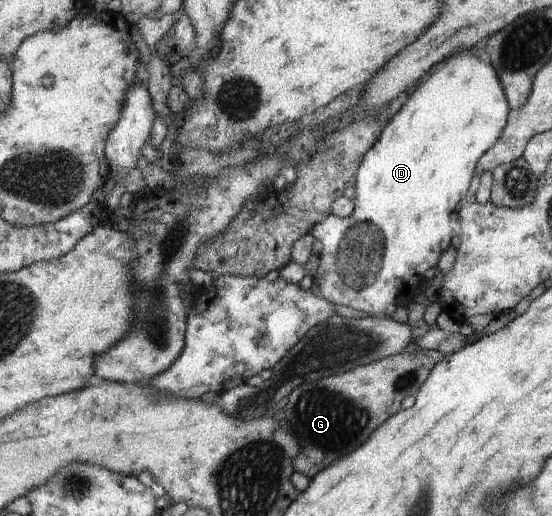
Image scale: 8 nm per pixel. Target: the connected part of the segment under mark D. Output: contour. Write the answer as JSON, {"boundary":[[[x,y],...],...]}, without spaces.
{"boundary":[[[473,49],[457,52],[451,58],[447,57],[440,62],[439,70],[433,71],[417,83],[416,89],[409,94],[409,98],[405,104],[401,106],[395,116],[387,122],[387,126],[383,128],[381,136],[377,142],[371,147],[371,150],[365,154],[361,166],[357,172],[353,174],[352,182],[355,184],[356,192],[353,198],[353,214],[345,218],[329,215],[323,222],[314,226],[310,233],[323,244],[322,251],[319,256],[319,267],[316,276],[313,278],[316,293],[321,295],[325,300],[329,300],[334,304],[341,304],[353,310],[362,311],[371,317],[391,317],[391,315],[399,307],[407,307],[419,294],[422,282],[425,281],[423,274],[429,268],[437,268],[439,262],[439,254],[445,252],[449,246],[453,245],[453,239],[457,236],[457,229],[453,220],[457,213],[458,207],[465,202],[465,196],[469,192],[469,182],[474,175],[474,170],[478,166],[479,159],[489,148],[493,148],[493,144],[501,138],[505,128],[509,111],[507,98],[503,94],[503,86],[497,78],[495,68],[491,66],[491,61],[486,55],[477,56]]]}

